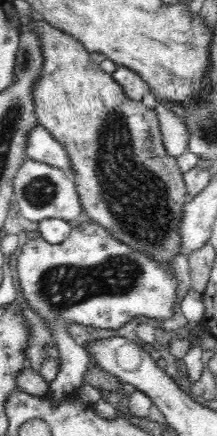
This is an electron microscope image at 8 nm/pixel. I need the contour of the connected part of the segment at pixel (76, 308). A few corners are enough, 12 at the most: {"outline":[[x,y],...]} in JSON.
{"outline":[[89,220],[62,243],[26,240],[16,269],[60,371],[84,384],[70,323],[111,333],[174,315],[168,267]]}

